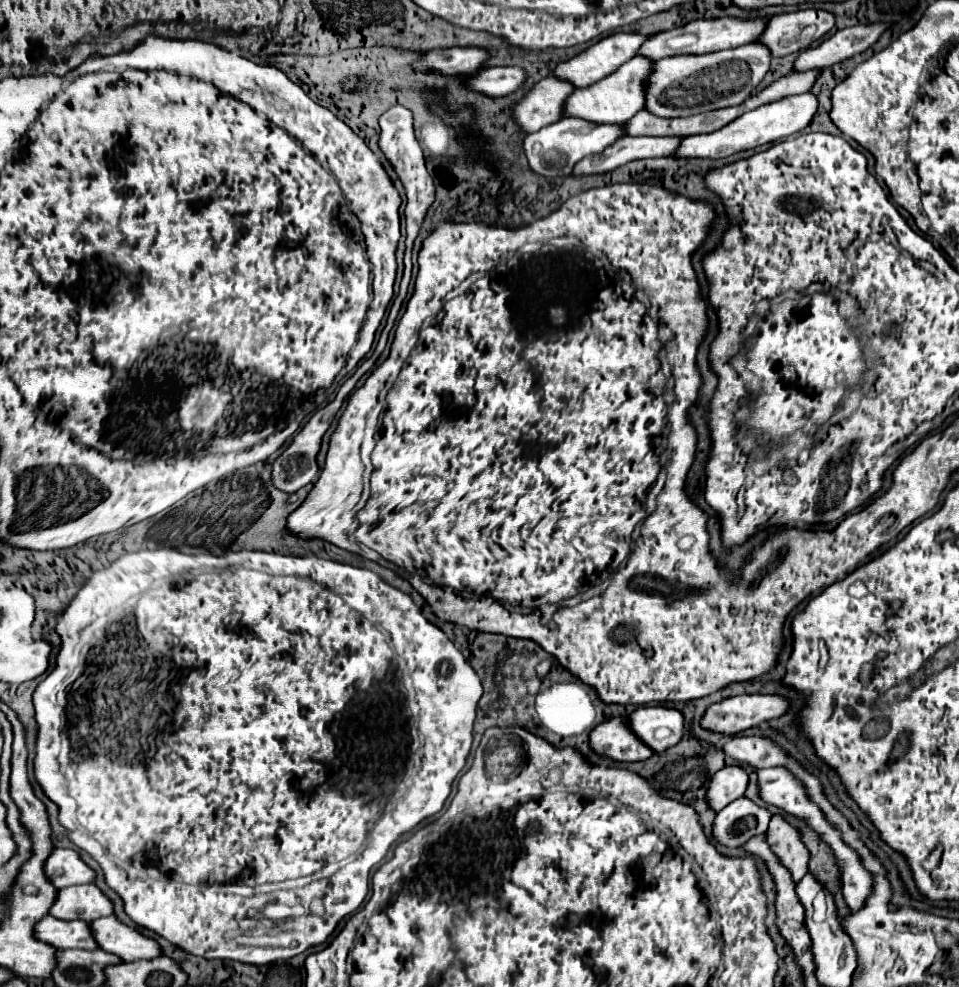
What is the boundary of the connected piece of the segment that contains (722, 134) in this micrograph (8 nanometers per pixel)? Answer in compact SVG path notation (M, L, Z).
M810 92L782 98L778 102L764 104L764 106L756 108L754 112L742 114L740 118L732 120L730 124L726 124L720 130L714 130L710 134L696 134L696 136L682 138L680 146L676 148L676 152L672 156L674 158L712 158L712 160L716 160L716 158L732 156L732 154L742 152L742 150L752 150L756 146L770 144L774 140L780 140L780 138L786 138L786 136L800 132L802 128L806 128L810 124L812 116L816 114L816 108L818 108L818 100Z

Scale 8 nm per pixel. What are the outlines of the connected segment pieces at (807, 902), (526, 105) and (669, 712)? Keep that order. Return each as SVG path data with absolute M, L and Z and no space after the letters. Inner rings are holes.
M806 874L806 876L802 878L802 882L798 882L798 884L796 884L798 900L802 902L804 912L806 912L806 916L808 916L808 918L812 916L812 900L814 900L814 896L816 896L816 892L818 892L820 888L822 888L822 886L816 882L816 878L814 878L812 874Z
M554 76L542 78L512 106L512 118L516 126L530 134L558 122L562 118L562 100L566 100L572 90L574 86Z
M640 706L628 716L628 728L652 752L662 752L682 738L682 714L664 706Z

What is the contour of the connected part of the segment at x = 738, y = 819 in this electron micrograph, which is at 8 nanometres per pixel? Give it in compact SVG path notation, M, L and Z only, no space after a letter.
M738 798L722 808L712 822L712 836L726 848L738 848L752 836L764 834L770 812L748 798Z

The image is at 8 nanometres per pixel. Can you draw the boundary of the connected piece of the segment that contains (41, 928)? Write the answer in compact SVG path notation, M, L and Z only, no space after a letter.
M44 916L34 924L34 938L62 950L98 948L90 934L88 922L82 922L82 920L62 922L54 916Z

